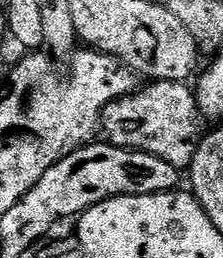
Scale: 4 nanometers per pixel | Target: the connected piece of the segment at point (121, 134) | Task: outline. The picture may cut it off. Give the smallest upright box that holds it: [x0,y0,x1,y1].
[102,80,205,169]

